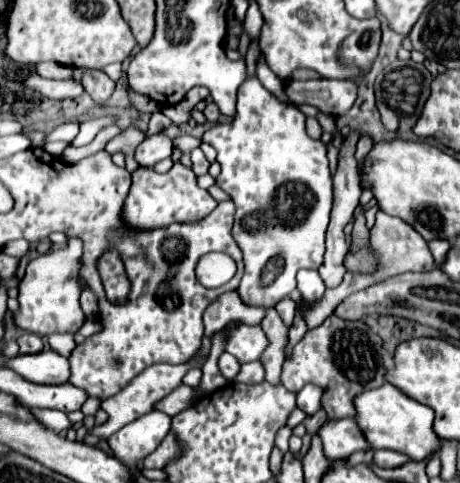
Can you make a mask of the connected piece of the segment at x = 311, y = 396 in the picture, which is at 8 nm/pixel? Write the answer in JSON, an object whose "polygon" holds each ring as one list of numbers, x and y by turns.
{"polygon":[[314,384,304,386,300,392,296,392,296,406,308,416,320,410,320,388,316,388]]}

